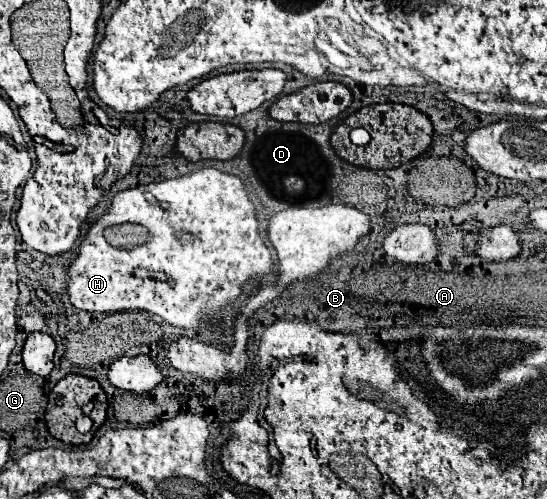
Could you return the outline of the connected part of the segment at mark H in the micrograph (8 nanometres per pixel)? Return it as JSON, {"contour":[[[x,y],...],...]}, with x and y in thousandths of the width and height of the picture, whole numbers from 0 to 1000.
{"contour":[[[369,337],[333,357],[216,385],[197,421],[176,437],[172,449],[165,449],[143,513],[132,521],[121,545],[121,581],[132,613],[143,621],[267,621],[289,629],[314,653],[366,665],[384,649],[366,633],[413,621],[435,601],[442,569],[457,553],[490,549],[494,541],[497,517],[472,473],[464,409],[453,401],[446,369],[424,349],[410,349],[391,337]]]}

